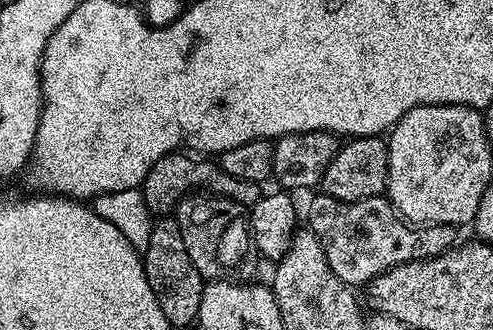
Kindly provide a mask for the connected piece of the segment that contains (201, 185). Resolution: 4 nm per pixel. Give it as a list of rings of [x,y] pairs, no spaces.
[[[184,152],[162,156],[162,160],[158,160],[158,164],[154,164],[154,168],[150,168],[150,172],[146,172],[144,177],[142,193],[146,208],[153,216],[167,215],[189,192],[203,192],[218,198],[229,198],[231,202],[245,208],[251,208],[262,197],[261,187],[257,183],[238,180],[220,169],[215,161],[204,156],[189,156]]]

